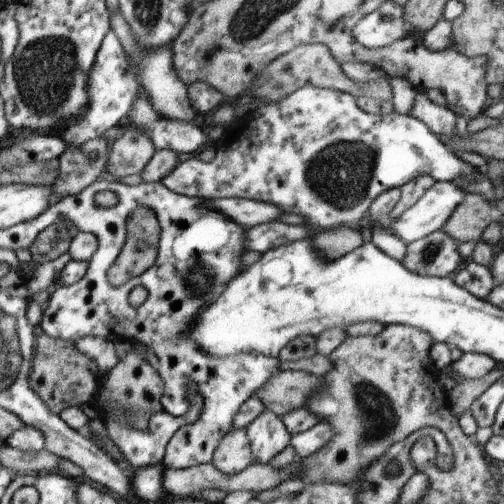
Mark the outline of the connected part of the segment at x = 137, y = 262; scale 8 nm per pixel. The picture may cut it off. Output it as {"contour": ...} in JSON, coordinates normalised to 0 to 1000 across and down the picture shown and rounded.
{"contour":[[[268,413],[248,440],[248,484],[212,534],[216,567],[274,550],[304,524],[312,504],[315,446],[296,413]]]}

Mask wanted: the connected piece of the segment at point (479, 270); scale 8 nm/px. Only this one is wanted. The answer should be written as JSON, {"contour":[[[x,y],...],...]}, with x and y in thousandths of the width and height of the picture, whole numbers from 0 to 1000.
{"contour":[[[938,518],[913,532],[911,540],[895,550],[895,556],[911,571],[927,575],[935,587],[942,587],[950,595],[962,593],[962,587],[978,575],[980,565],[968,530],[942,524]]]}

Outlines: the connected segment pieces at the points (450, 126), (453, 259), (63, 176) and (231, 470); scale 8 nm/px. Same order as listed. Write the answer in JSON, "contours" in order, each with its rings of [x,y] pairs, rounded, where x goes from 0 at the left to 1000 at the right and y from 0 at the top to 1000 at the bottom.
{"contours":[[[[827,179],[812,228],[839,242],[861,268],[895,270],[903,262],[903,224],[885,210],[863,210],[839,181]]],[[[871,454],[806,486],[796,522],[823,544],[879,552],[911,528],[911,508],[911,480]]],[[[206,274],[177,276],[157,290],[133,292],[115,313],[115,353],[99,369],[107,393],[115,399],[131,389],[153,385],[192,353],[206,349],[214,296],[216,286]]],[[[460,847],[448,857],[448,865],[435,873],[417,917],[442,940],[458,942],[480,935],[498,917],[492,871],[486,869],[486,847]]]]}

